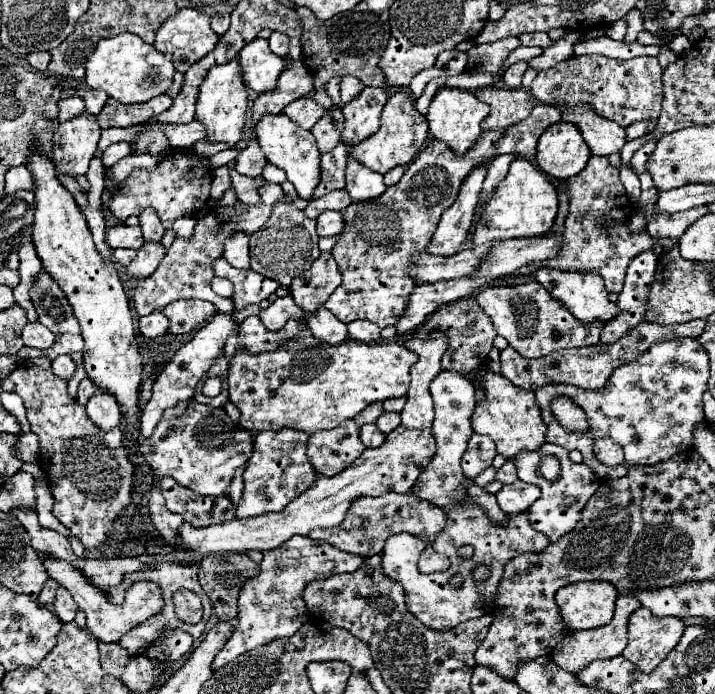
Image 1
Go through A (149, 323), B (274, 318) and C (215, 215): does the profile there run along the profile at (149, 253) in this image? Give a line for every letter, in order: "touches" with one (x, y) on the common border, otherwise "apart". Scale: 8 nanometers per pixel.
A: apart
B: apart
C: touches (155, 269)

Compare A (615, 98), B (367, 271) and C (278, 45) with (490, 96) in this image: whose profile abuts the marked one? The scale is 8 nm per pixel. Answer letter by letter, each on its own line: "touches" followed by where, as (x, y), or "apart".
A: touches (533, 96)
B: touches (494, 129)
C: apart

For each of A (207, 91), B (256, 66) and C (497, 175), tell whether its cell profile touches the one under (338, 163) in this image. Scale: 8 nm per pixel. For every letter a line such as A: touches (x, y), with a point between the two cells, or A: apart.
A: apart
B: apart
C: apart

